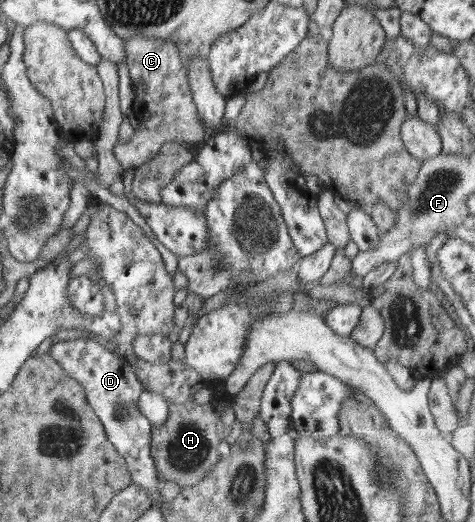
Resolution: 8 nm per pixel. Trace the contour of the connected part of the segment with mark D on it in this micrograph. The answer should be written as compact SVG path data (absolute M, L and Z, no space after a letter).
M95 339L60 341L51 344L51 357L57 360L79 383L83 384L89 403L101 422L105 424L106 434L116 450L127 461L132 482L145 488L156 506L161 499L163 482L157 477L156 459L152 455L152 434L155 428L147 416L140 411L140 398L145 387L131 363L115 352L106 349Z

